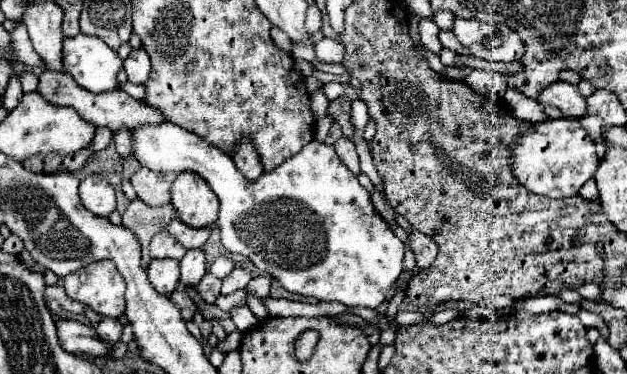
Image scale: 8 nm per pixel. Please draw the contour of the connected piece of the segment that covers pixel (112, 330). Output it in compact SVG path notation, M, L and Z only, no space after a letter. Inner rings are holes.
M105 317L99 325L97 325L97 335L101 341L107 341L107 343L117 343L121 339L121 329L123 325L117 321L117 319L109 319Z

